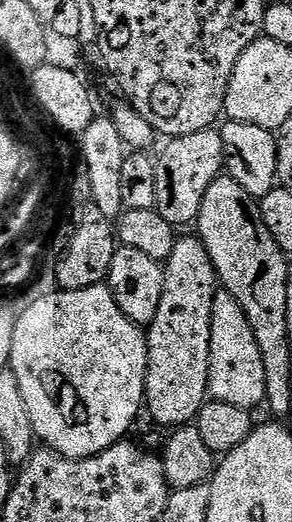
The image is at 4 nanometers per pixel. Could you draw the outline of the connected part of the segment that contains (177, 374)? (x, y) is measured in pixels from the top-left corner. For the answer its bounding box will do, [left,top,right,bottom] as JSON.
[144,236,220,430]

